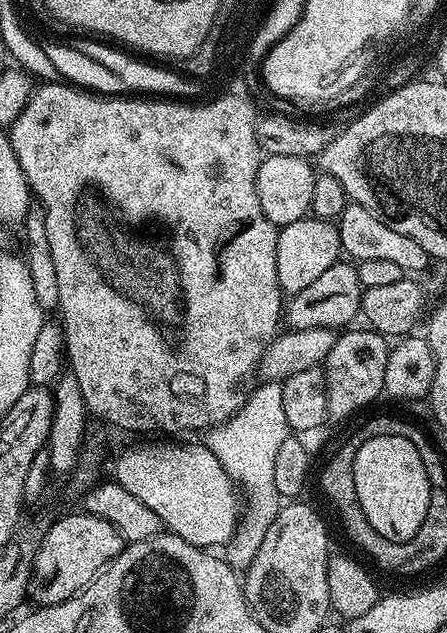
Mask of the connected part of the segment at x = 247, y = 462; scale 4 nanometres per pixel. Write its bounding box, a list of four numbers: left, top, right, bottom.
[206,382,290,570]

